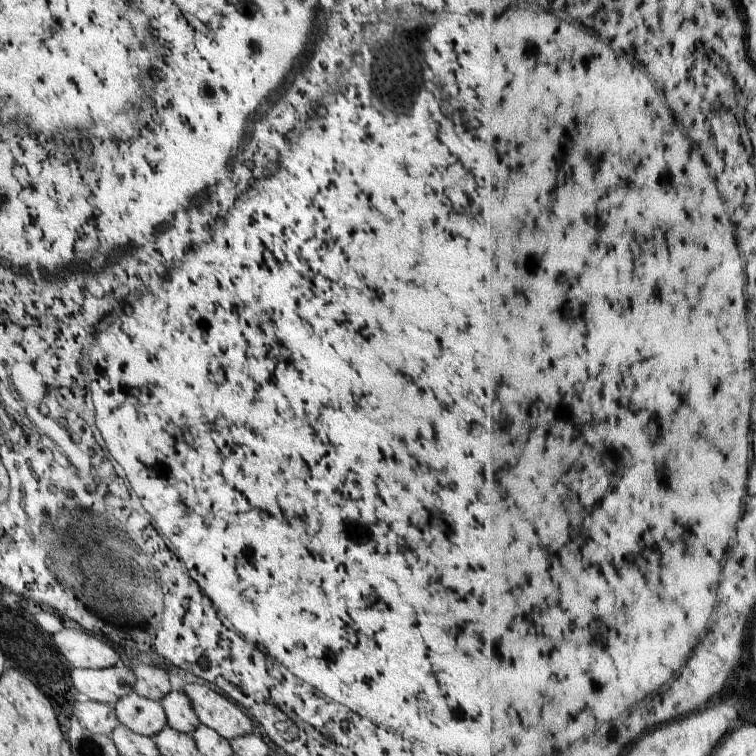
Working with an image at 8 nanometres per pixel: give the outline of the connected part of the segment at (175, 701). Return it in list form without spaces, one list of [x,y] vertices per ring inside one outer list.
[[[183,689],[170,691],[170,694],[159,702],[166,712],[167,725],[174,730],[191,735],[202,724]]]

